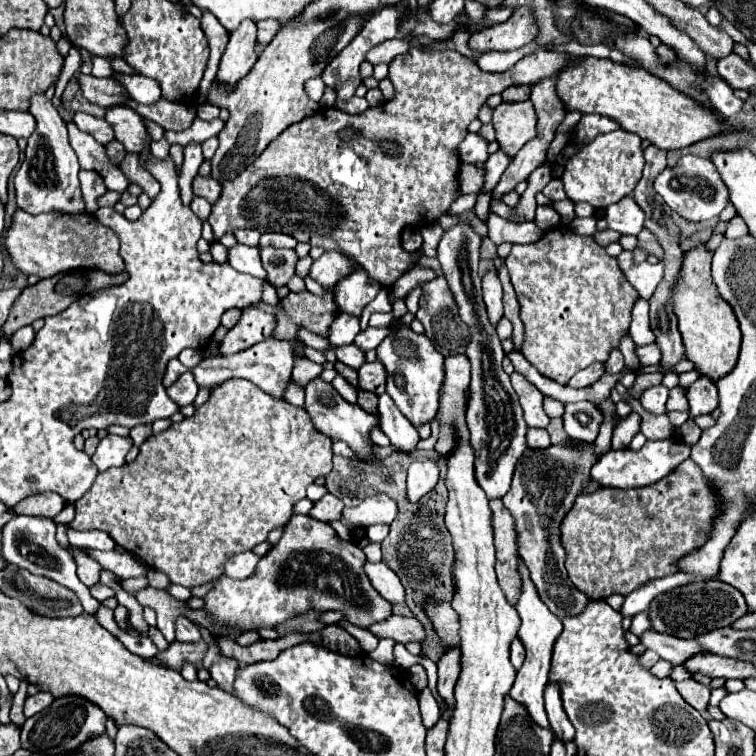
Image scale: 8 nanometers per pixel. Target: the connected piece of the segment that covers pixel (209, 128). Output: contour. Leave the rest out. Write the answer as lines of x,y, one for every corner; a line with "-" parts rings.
195,118
191,128
183,130
183,132
165,132
165,138
169,140
169,144
181,144
181,146
185,146
189,142
199,142
201,144
203,140
207,140
211,136
217,136
223,126
225,126
225,122
219,120
219,118
213,120
213,122
203,122
203,120

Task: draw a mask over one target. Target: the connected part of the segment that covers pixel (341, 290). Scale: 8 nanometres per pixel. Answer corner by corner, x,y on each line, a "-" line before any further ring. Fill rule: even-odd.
357,266
357,270
351,276
347,276
345,280
335,284
335,288
333,288
335,304
339,306
341,312
361,316
361,310
375,298
379,288
381,286
373,284
365,276
365,270
361,270
361,266

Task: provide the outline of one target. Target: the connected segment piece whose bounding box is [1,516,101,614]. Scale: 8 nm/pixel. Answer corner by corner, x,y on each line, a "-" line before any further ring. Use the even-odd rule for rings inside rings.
15,516
13,520
9,520
3,526
3,540
1,540
1,548
3,548
3,556
9,564
15,564
31,574
37,576
45,576
49,580
59,582
61,586
71,588
87,614
97,614
99,610
99,602
89,594
89,588
77,578
77,566
75,566
75,558
69,554
69,550
61,548
55,540
55,522
49,518
37,518
37,516

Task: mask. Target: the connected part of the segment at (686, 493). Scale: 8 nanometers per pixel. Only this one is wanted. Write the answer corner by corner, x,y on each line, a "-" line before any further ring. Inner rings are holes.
691,458
651,486
633,490
599,488
597,492
577,496
573,508
561,520
561,544
565,548
565,568
569,580
591,600
601,600
611,594
627,596
655,578
675,574
679,570
677,562
685,554
699,550
709,540
713,524
721,514
717,500
715,490
707,484
701,468

